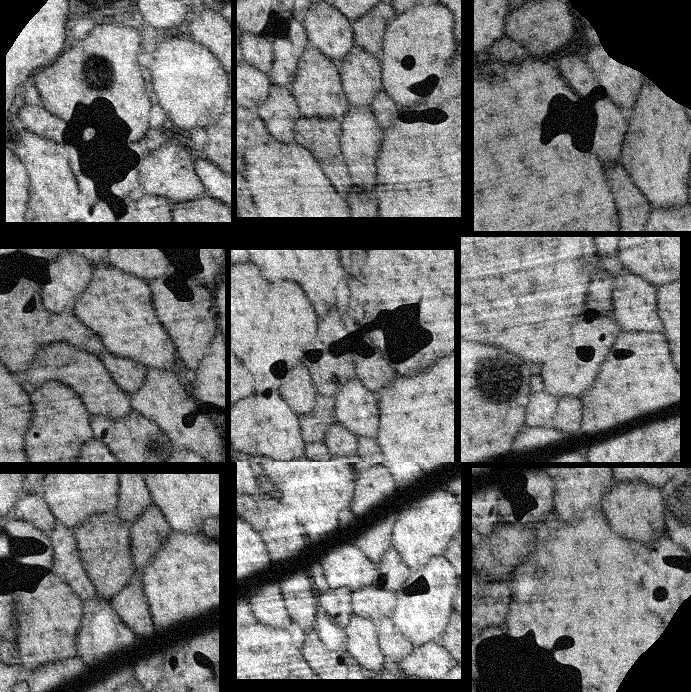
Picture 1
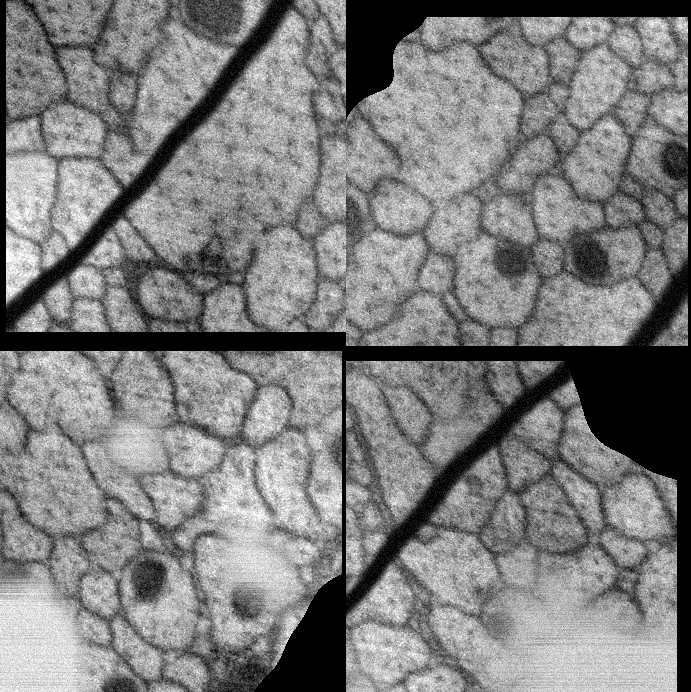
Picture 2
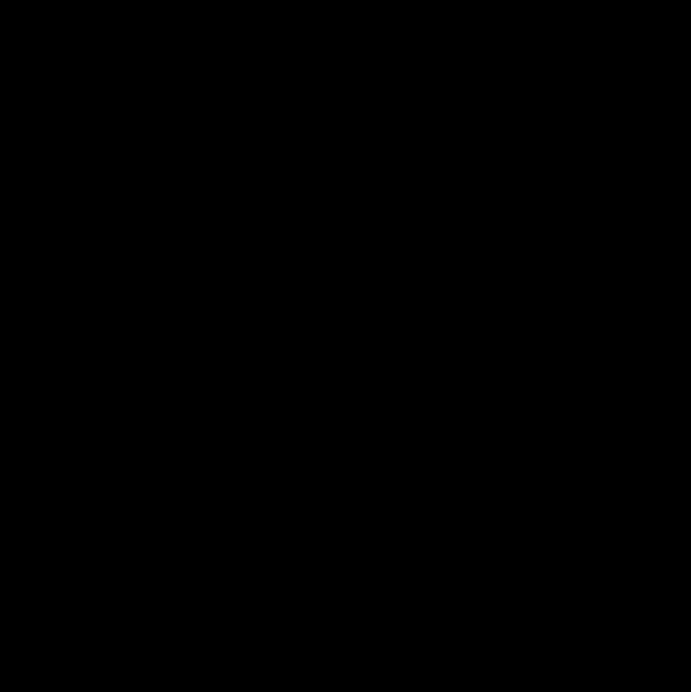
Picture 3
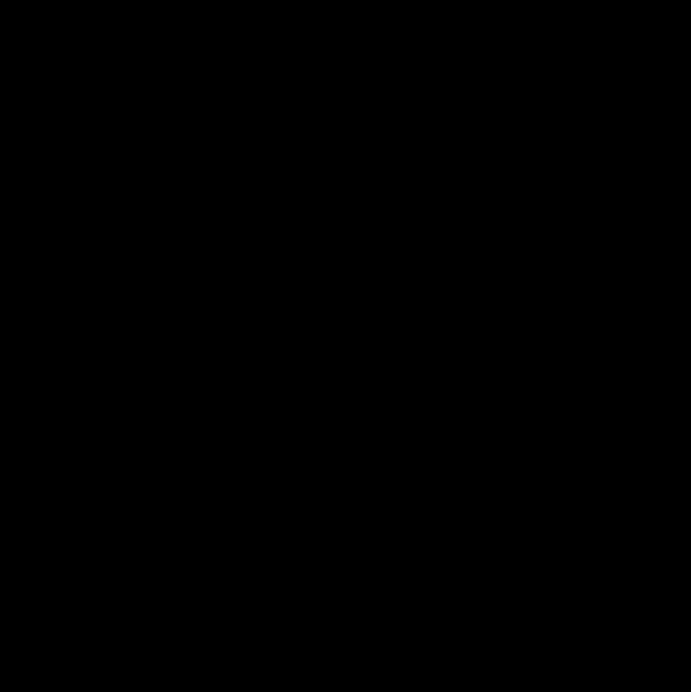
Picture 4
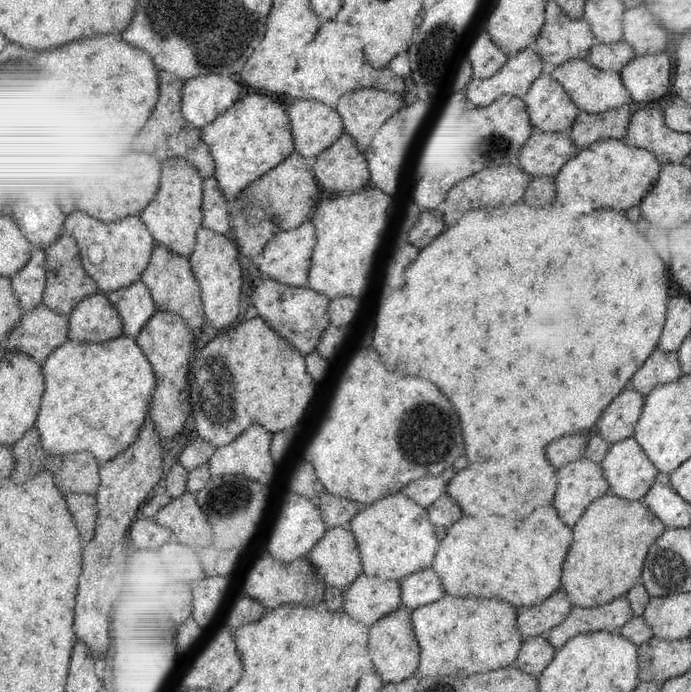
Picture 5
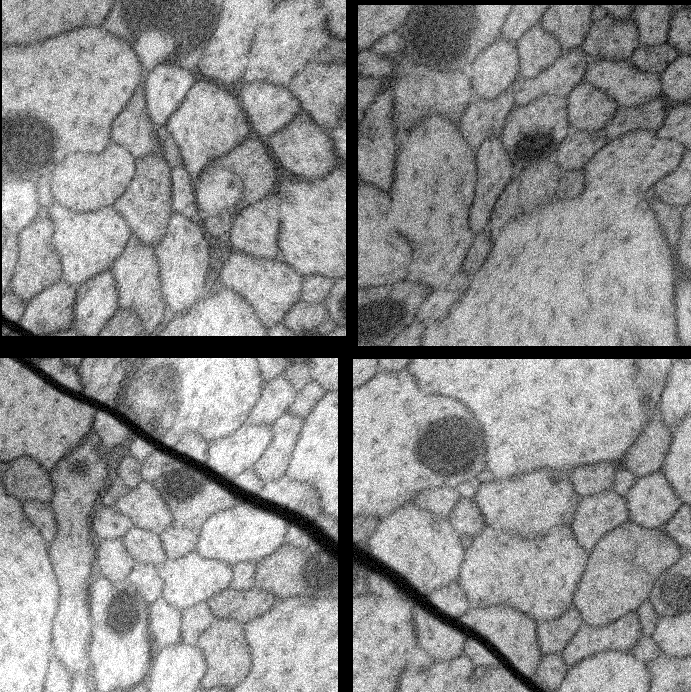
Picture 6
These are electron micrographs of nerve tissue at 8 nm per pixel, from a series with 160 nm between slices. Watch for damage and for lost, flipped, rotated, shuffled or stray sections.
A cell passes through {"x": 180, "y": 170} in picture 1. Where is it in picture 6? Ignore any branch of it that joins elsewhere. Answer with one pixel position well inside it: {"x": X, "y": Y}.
{"x": 320, "y": 87}

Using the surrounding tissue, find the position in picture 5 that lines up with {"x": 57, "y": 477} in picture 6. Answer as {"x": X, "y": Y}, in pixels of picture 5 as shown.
{"x": 102, "y": 476}

